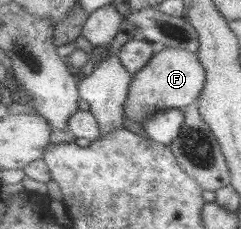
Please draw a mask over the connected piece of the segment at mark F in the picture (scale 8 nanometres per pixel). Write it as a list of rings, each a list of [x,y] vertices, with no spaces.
[[[168,48],[157,52],[147,65],[133,75],[133,82],[129,84],[124,115],[133,122],[144,124],[146,117],[151,117],[163,109],[184,108],[193,105],[201,96],[205,86],[206,71],[198,56],[190,51]]]

